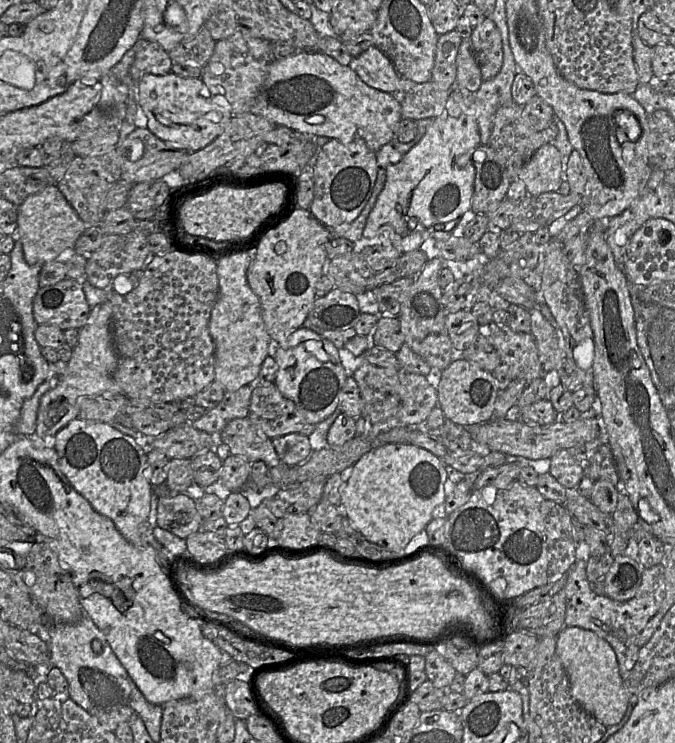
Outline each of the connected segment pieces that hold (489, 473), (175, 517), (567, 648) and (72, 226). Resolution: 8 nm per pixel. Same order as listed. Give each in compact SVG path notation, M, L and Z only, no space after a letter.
M525 457L507 458L507 464L495 468L486 468L479 471L474 476L474 489L482 489L486 486L492 486L497 489L505 489L512 482L518 480L519 472L522 467L530 466L539 474L548 472L550 460L536 460Z
M154 487L154 493L158 494L158 527L182 539L199 531L202 518L195 500L187 493L158 493L158 489L162 487Z
M564 627L556 637L556 653L567 673L576 702L606 727L619 723L629 705L629 697L610 644L590 630Z
M56 183L48 185L41 191L29 195L17 208L17 230L16 235L11 235L19 239L23 246L24 257L28 264L44 264L63 257L73 250L78 237L84 232L87 224L79 217L75 209L68 202L66 197L57 187Z

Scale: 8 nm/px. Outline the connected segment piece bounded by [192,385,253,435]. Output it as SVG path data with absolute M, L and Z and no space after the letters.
M245 385L236 391L226 392L222 401L216 407L207 409L199 419L192 422L192 426L211 435L220 434L229 421L248 417L252 391L251 386Z

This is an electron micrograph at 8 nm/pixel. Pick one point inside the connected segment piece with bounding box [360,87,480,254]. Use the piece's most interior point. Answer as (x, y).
(426, 193)

